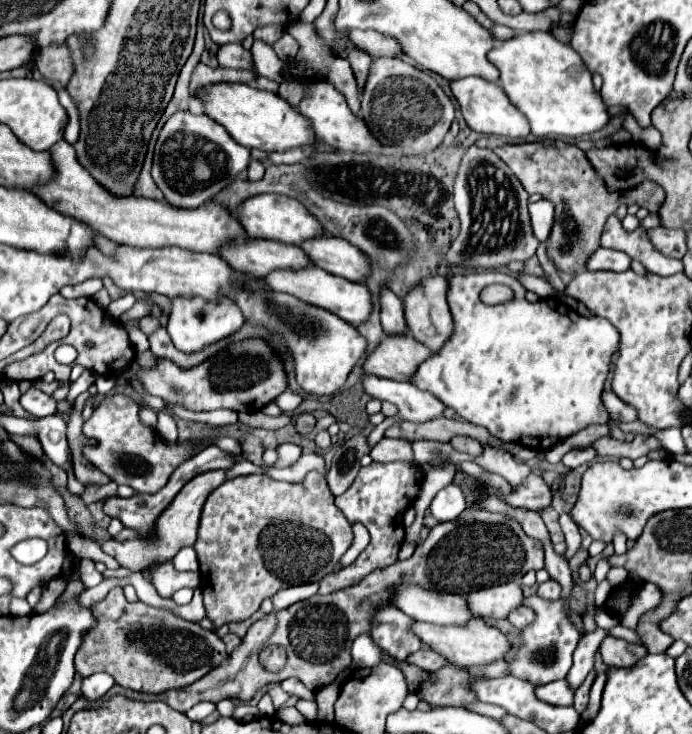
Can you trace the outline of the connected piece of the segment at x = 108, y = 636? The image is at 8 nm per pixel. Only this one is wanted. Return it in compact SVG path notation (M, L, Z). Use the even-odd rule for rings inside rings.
M113 588L105 600L93 604L93 614L97 616L97 628L85 634L85 640L75 656L75 668L81 676L107 672L123 688L153 694L153 692L167 692L171 688L183 688L187 684L193 684L213 668L221 666L223 660L227 660L225 644L215 632L203 630L195 622L187 622L167 608L155 608L143 602L127 602L123 588Z

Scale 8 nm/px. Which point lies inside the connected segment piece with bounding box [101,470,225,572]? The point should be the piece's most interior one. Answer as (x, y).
(176, 527)

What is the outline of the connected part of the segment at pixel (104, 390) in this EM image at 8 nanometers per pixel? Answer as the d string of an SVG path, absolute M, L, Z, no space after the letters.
M98 376L95 382L98 394L106 395L115 386L115 378L113 376Z

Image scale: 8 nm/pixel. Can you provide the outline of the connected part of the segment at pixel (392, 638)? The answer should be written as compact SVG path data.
M389 604L377 606L371 620L371 638L379 648L391 652L391 656L405 660L409 652L417 652L421 648L417 636L409 632L409 624L413 624L413 620L403 612L397 612L397 608Z

